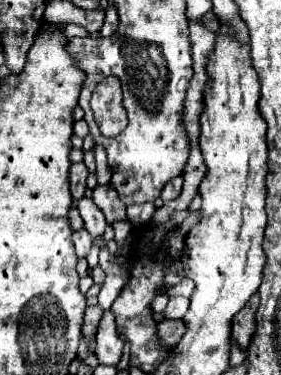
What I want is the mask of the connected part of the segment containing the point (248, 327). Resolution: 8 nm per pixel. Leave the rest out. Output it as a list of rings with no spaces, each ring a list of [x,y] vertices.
[[[255,294],[255,310],[241,310],[233,316],[233,338],[239,342],[241,350],[247,348],[251,334],[255,332],[255,314],[259,308],[259,294]]]

